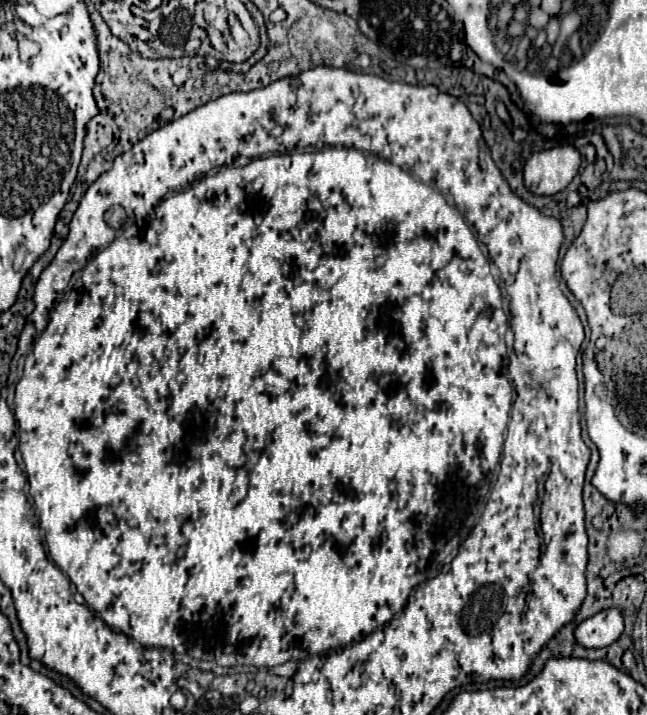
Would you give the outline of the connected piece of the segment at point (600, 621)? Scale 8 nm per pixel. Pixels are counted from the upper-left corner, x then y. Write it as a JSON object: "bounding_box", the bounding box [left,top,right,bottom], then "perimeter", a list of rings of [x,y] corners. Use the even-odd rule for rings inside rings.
{"bounding_box":[574,608,624,648],"perimeter":[[[618,608],[602,610],[600,614],[584,620],[576,626],[574,636],[578,644],[586,648],[604,648],[620,638],[624,630],[624,618]]]}

